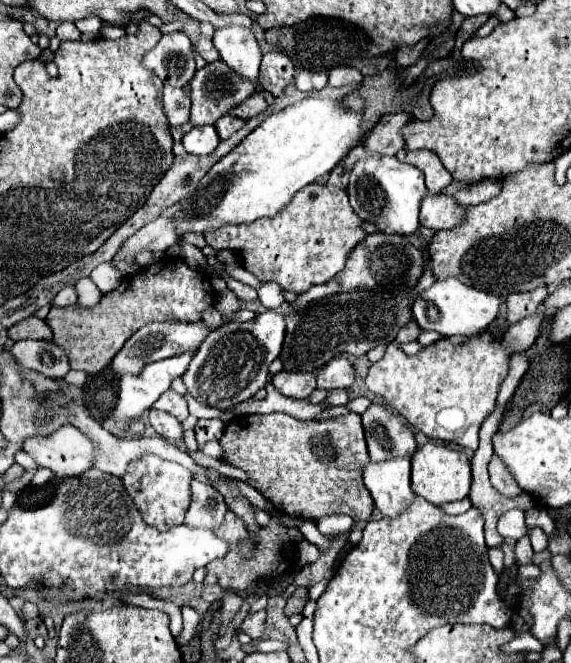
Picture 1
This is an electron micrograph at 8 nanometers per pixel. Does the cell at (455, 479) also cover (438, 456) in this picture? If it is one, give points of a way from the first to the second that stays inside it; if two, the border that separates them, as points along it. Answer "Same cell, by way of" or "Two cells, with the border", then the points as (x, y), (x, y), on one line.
Same cell, by way of (438, 467)

